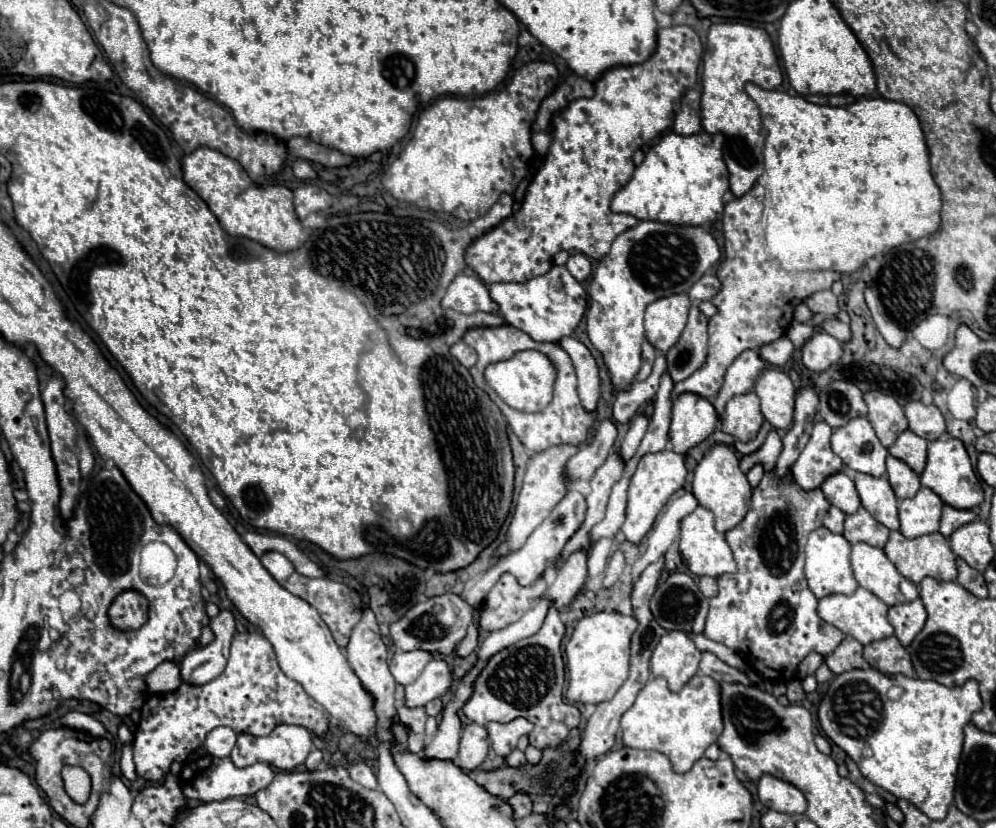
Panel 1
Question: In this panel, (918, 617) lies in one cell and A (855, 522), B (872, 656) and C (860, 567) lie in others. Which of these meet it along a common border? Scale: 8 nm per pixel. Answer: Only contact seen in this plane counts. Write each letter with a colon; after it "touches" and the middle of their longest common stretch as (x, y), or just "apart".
A: apart
B: touches (899, 641)
C: touches (904, 602)

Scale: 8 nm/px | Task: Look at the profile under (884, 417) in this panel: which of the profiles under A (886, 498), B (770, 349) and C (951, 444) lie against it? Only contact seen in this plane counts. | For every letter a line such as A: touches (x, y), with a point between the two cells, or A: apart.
A: apart
B: apart
C: apart

